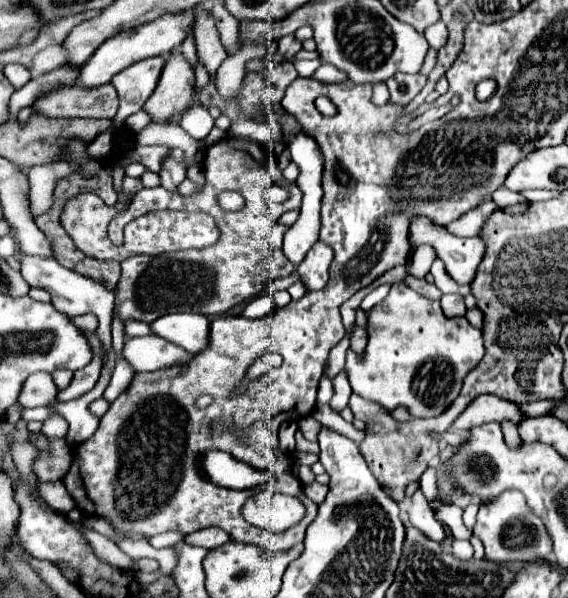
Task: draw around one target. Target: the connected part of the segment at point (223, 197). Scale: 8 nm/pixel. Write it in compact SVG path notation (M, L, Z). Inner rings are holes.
M222 191L218 195L218 205L224 209L224 211L238 211L244 207L244 197L236 191Z

